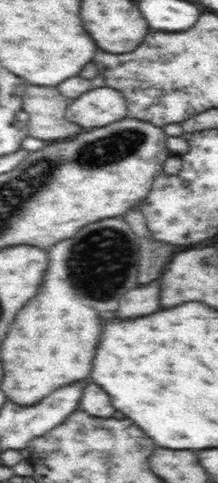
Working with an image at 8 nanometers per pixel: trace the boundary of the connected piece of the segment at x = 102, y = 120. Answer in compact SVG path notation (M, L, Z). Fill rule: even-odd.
M100 87L84 93L74 103L67 106L70 111L70 121L82 127L104 127L125 119L128 115L128 106L124 95L116 89Z

